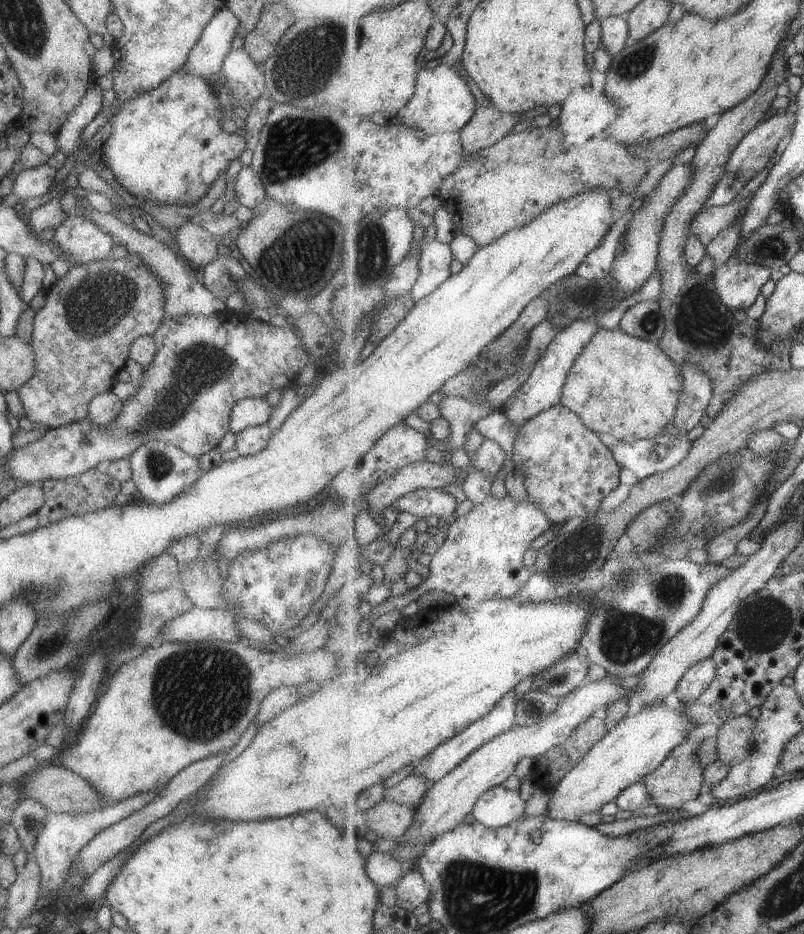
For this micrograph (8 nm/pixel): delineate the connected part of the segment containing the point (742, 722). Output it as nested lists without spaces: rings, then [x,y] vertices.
[[[749,715],[736,716],[718,729],[719,759],[725,764],[741,764],[756,747],[757,719]]]

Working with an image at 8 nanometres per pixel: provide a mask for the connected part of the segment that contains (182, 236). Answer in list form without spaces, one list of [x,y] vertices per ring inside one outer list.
[[[185,222],[174,232],[180,254],[195,268],[202,269],[217,260],[217,240],[195,222]]]

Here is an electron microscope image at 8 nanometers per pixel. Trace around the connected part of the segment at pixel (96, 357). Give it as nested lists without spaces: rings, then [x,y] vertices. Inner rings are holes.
[[[129,257],[91,261],[70,265],[65,275],[55,282],[49,302],[34,315],[31,346],[34,354],[33,376],[17,391],[24,416],[33,427],[40,425],[54,429],[83,420],[93,396],[111,390],[115,376],[129,356],[129,345],[138,336],[152,335],[165,315],[163,286],[144,264],[134,263]]]

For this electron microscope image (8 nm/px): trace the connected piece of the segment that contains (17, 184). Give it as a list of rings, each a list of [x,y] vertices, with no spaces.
[[[47,163],[22,169],[12,181],[11,193],[18,202],[27,200],[27,198],[37,198],[48,192],[47,190],[52,186],[55,172]]]

